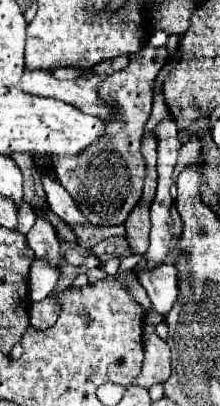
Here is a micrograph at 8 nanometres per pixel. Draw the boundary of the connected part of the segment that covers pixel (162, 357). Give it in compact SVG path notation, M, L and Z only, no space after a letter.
M158 335L144 337L144 365L134 379L136 385L150 389L154 383L164 383L170 377L170 347Z

